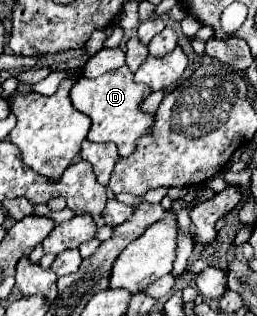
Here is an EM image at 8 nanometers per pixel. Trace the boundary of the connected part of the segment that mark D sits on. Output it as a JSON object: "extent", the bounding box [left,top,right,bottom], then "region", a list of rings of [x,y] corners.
{"extent":[71,65,153,157],"region":[[[123,65],[115,71],[107,71],[97,79],[81,77],[71,89],[71,101],[77,111],[85,113],[91,119],[87,139],[93,143],[113,141],[119,147],[119,155],[127,157],[135,151],[135,141],[145,135],[145,131],[149,131],[149,127],[153,125],[153,117],[141,111],[141,103],[149,93],[149,87],[135,83],[133,73],[127,65]]]}

